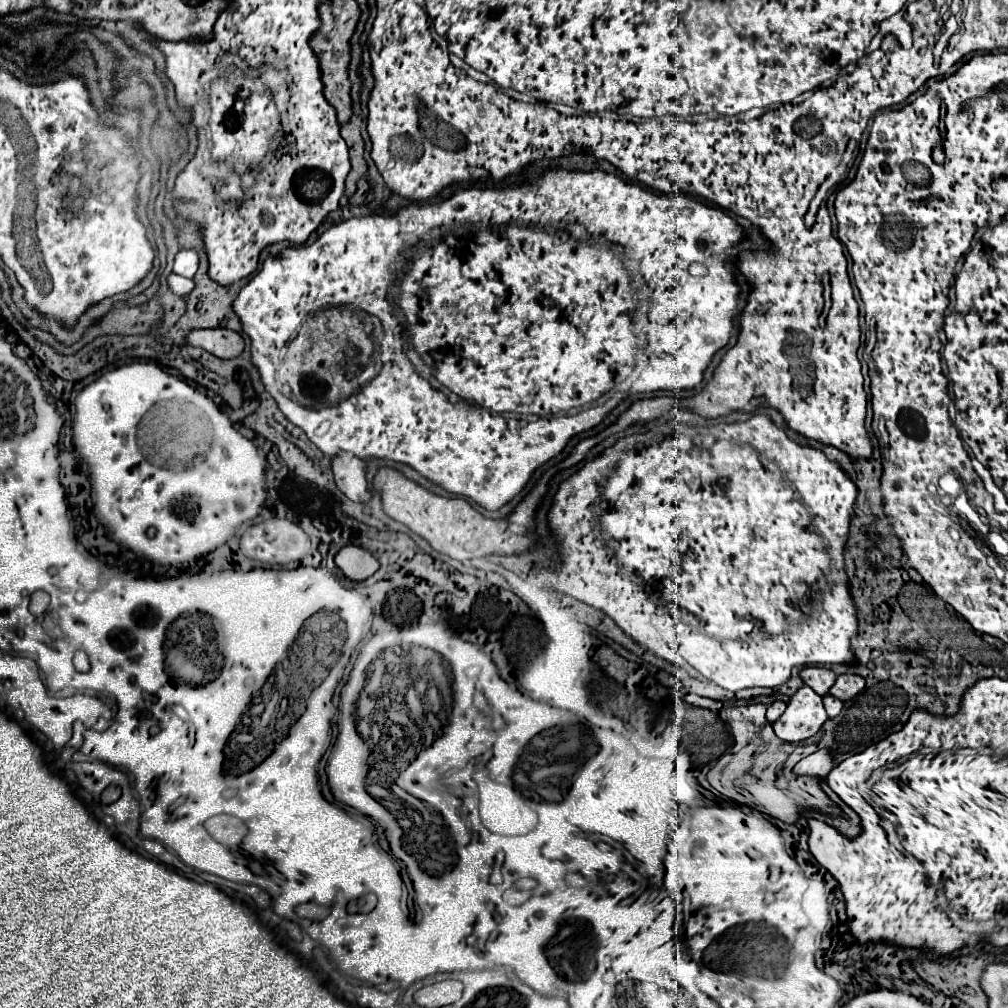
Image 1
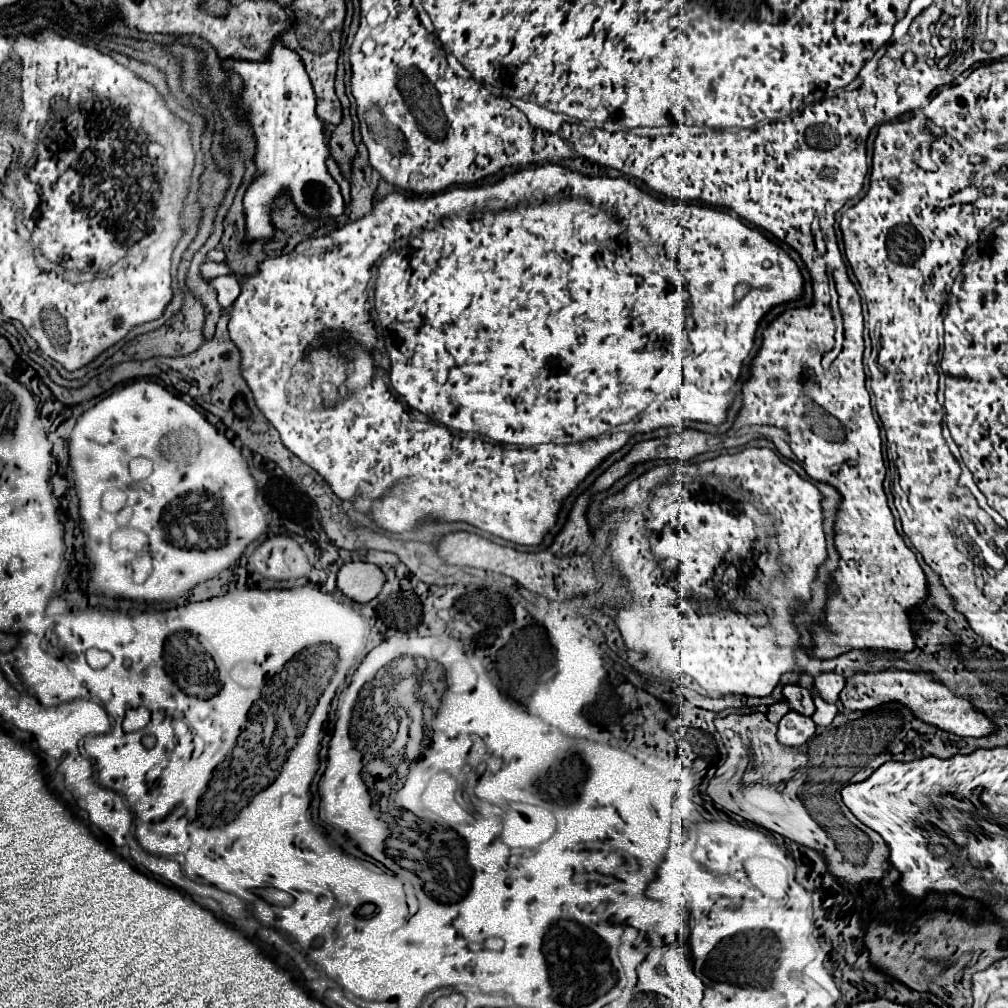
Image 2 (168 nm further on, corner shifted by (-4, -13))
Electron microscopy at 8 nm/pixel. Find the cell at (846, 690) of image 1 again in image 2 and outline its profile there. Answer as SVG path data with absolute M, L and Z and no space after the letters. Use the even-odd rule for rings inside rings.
M899 668L853 674L847 678L847 684L841 690L839 698L847 710L863 710L863 712L879 708L889 702L897 702L897 704L907 706L913 712L913 716L917 716L925 724L941 728L943 732L953 732L957 736L983 738L983 736L989 736L991 732L995 732L993 720L989 720L981 710L977 712L977 708L971 702L967 702L963 696L949 690L943 682L939 682L927 674L907 672L907 670L899 670Z

